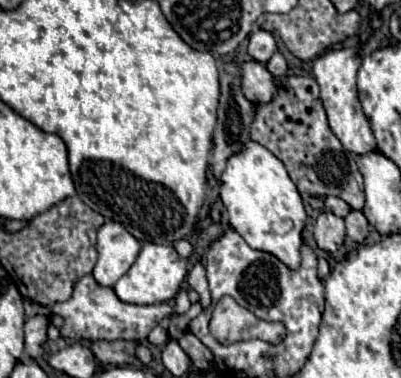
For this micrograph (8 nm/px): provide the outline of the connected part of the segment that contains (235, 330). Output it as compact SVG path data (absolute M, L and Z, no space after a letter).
M222 297L216 303L210 327L230 327L230 341L262 339L266 343L280 343L286 335L282 323L262 321L230 297Z

